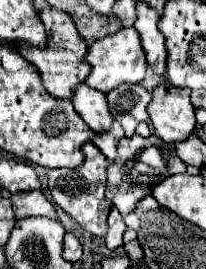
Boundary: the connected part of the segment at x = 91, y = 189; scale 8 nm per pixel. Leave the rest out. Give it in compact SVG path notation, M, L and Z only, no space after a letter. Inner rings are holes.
M85 143L81 147L85 161L79 165L79 169L51 169L47 173L49 177L49 191L53 195L53 201L85 231L89 231L95 237L105 237L107 233L107 215L111 211L111 201L105 199L105 169L109 165L107 157L93 145Z

